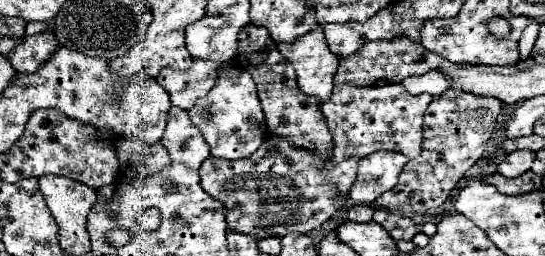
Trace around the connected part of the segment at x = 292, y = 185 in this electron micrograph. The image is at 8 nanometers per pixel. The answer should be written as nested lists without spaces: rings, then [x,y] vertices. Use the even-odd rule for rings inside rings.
[[[336,84],[332,98],[328,102],[320,104],[324,122],[334,138],[332,154],[328,158],[318,156],[312,150],[296,148],[290,140],[282,136],[270,136],[274,146],[288,146],[288,172],[286,174],[270,174],[266,178],[246,178],[248,168],[236,162],[228,162],[222,158],[208,156],[200,166],[200,178],[204,190],[212,194],[212,198],[220,200],[226,206],[226,220],[230,230],[242,230],[244,234],[252,234],[256,240],[266,236],[284,236],[290,232],[310,232],[316,230],[320,224],[324,224],[336,210],[340,210],[346,204],[350,186],[356,180],[356,168],[358,162],[376,152],[376,150],[394,150],[402,152],[408,158],[416,158],[422,150],[422,118],[426,112],[426,106],[430,104],[430,94],[412,96],[404,90],[402,84],[388,84],[388,86],[352,86],[352,84]]]

